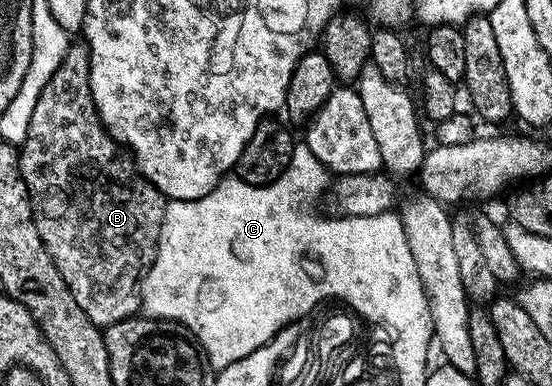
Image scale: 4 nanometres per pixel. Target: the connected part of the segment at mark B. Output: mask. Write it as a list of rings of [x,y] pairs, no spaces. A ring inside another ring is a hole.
[[[71,44],[64,60],[60,60],[60,68],[56,68],[56,72],[52,72],[52,80],[48,80],[48,84],[44,84],[44,92],[40,92],[40,100],[36,100],[36,109],[32,111],[32,120],[28,124],[28,136],[20,147],[18,163],[34,203],[40,236],[44,240],[60,276],[64,276],[64,284],[68,284],[76,304],[80,304],[80,308],[84,308],[84,316],[88,316],[88,320],[95,322],[99,328],[111,326],[125,318],[135,317],[142,305],[142,295],[139,293],[142,279],[152,268],[152,264],[156,260],[158,241],[162,239],[162,225],[166,215],[167,199],[163,198],[162,193],[140,173],[134,164],[133,157],[123,153],[119,143],[115,142],[109,132],[102,127],[102,121],[96,112],[96,104],[92,100],[92,92],[90,91],[90,59],[85,45]]]

